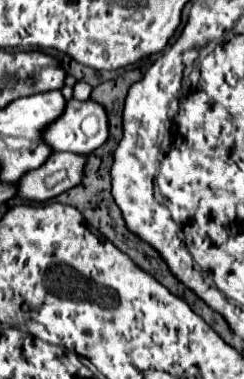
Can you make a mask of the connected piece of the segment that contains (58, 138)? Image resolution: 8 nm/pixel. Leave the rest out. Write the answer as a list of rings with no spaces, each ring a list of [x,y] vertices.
[[[94,99],[68,101],[62,117],[44,131],[44,137],[54,151],[78,155],[92,153],[108,139],[108,135],[106,109]]]

